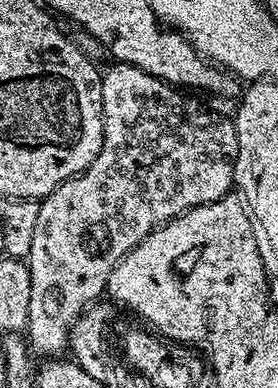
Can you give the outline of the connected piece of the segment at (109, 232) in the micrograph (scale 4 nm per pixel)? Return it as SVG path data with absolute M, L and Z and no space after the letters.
M120 63L110 64L109 70L104 70L101 73L101 114L103 115L103 143L99 147L99 155L95 155L95 159L90 165L88 165L82 173L78 173L76 177L72 177L71 179L67 179L63 184L59 187L55 187L55 191L51 191L48 193L45 198L39 204L39 219L35 219L35 236L31 239L31 251L29 252L27 258L27 264L29 267L29 274L31 275L31 307L29 308L29 324L27 326L27 334L29 333L29 337L27 336L27 345L30 350L34 354L37 353L41 357L49 357L48 359L56 358L58 355L64 354L66 352L68 343L69 343L69 332L74 323L80 319L82 313L85 312L90 305L98 300L106 292L106 285L108 283L108 277L111 275L112 271L119 262L125 257L125 254L132 251L132 249L136 248L138 244L149 233L151 233L154 229L158 229L163 225L168 224L170 221L176 219L176 217L180 216L183 213L188 212L190 209L199 208L201 205L211 204L213 201L220 200L221 197L225 197L231 193L231 190L234 188L233 184L233 172L235 171L235 159L237 158L237 136L235 135L235 127L233 126L233 117L227 115L224 117L221 113L216 113L213 109L208 109L207 106L204 105L201 101L196 101L196 96L186 95L178 86L168 85L166 81L163 79L159 79L155 75L151 75L147 71L143 71L139 67L135 67L134 65L123 65Z

